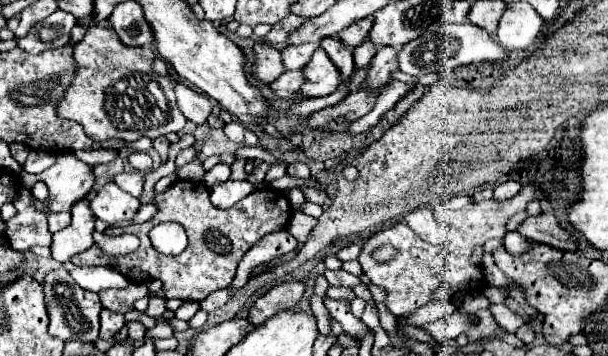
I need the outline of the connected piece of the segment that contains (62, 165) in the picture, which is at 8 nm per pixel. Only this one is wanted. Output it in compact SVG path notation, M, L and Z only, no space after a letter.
M64 151L58 155L56 163L38 175L22 173L20 175L22 185L30 187L36 181L44 181L50 195L48 195L48 207L46 213L62 213L70 211L74 203L90 197L94 175L90 165L80 163L72 153Z

